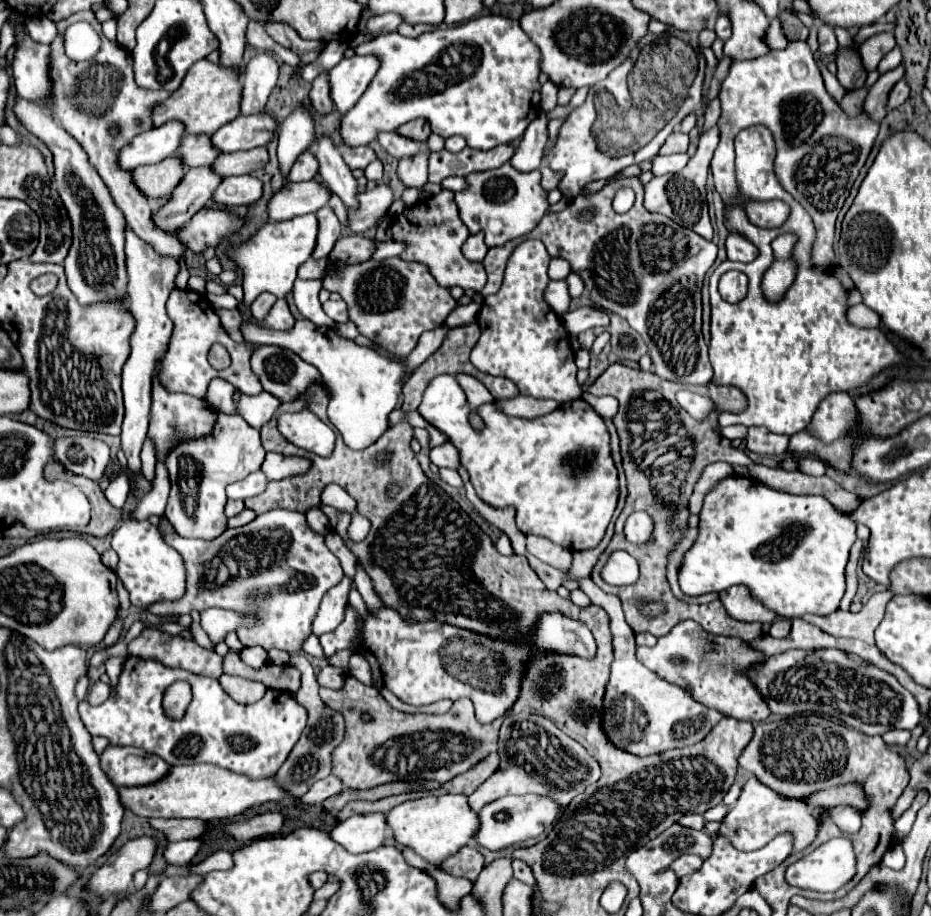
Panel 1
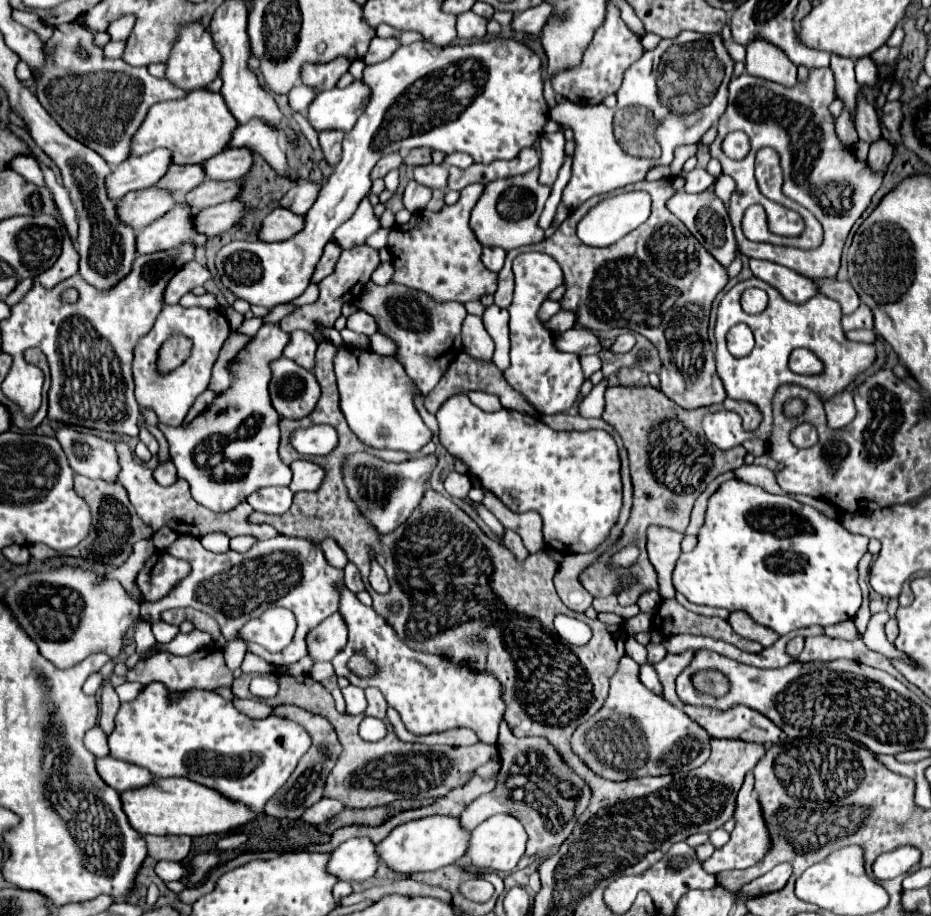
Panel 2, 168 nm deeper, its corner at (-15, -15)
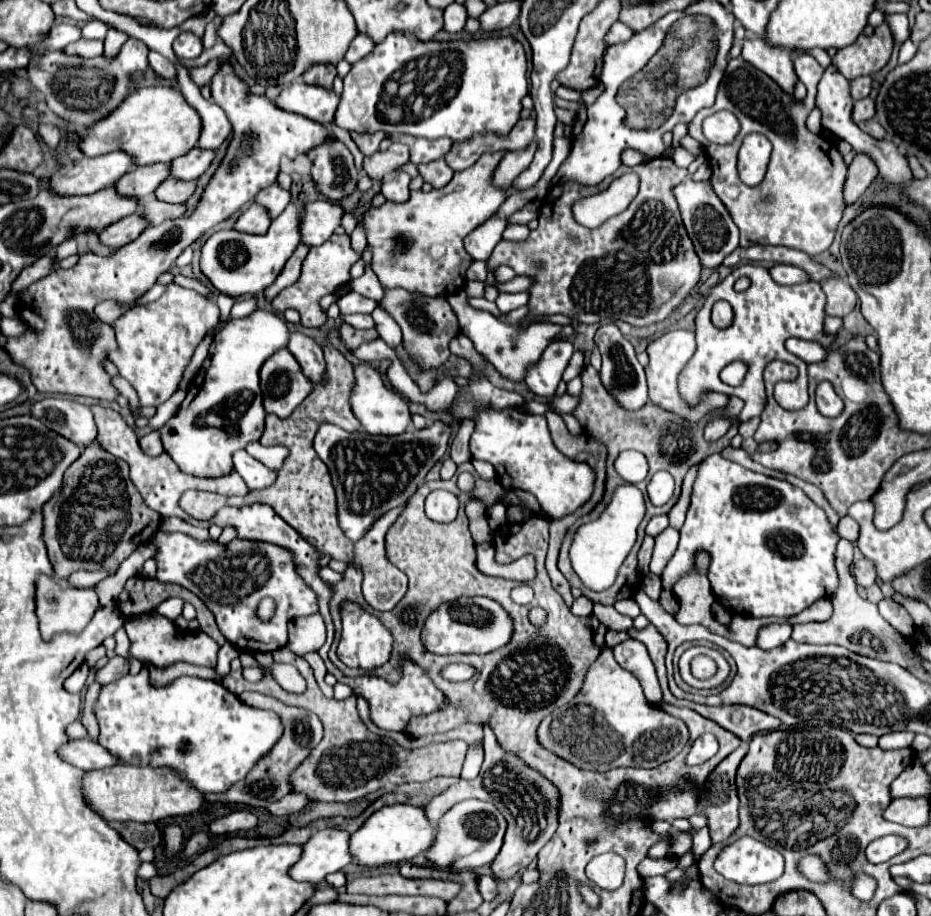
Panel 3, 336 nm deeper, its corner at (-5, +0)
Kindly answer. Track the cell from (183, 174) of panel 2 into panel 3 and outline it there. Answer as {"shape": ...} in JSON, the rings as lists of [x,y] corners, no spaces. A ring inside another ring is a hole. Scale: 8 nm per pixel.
{"shape":[[[164,163],[132,169],[130,173],[126,173],[126,175],[120,177],[120,181],[118,181],[118,185],[114,185],[114,189],[120,195],[132,197],[132,199],[156,199],[154,191],[156,191],[156,187],[168,175],[170,175],[170,169]]]}

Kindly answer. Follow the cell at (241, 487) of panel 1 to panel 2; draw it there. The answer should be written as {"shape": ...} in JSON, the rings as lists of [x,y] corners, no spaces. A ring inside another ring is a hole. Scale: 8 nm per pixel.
{"shape":[[[268,486],[268,488],[254,492],[248,498],[248,504],[258,512],[284,514],[284,512],[288,512],[288,508],[292,504],[292,492],[288,486]]]}

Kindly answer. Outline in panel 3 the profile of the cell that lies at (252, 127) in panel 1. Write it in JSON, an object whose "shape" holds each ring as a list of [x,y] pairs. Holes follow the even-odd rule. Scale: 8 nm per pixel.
{"shape":[[[194,147],[186,155],[176,157],[170,163],[170,177],[182,179],[182,181],[194,181],[210,167],[212,159],[214,159],[214,151]]]}

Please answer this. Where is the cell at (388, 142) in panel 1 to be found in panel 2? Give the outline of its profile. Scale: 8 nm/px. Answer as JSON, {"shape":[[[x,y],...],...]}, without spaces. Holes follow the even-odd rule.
{"shape":[[[426,164],[412,168],[412,178],[428,188],[446,188],[448,168],[444,164]]]}

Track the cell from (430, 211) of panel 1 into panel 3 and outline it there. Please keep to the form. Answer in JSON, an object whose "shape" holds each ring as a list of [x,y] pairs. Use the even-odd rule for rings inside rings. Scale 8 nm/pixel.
{"shape":[[[486,153],[486,157],[478,159],[478,165],[454,173],[444,189],[430,193],[412,191],[406,203],[386,201],[358,217],[372,251],[372,269],[384,287],[402,287],[428,297],[450,295],[464,289],[466,269],[472,257],[466,253],[462,241],[508,199],[508,193],[492,185],[494,169],[504,155],[506,153]]]}

